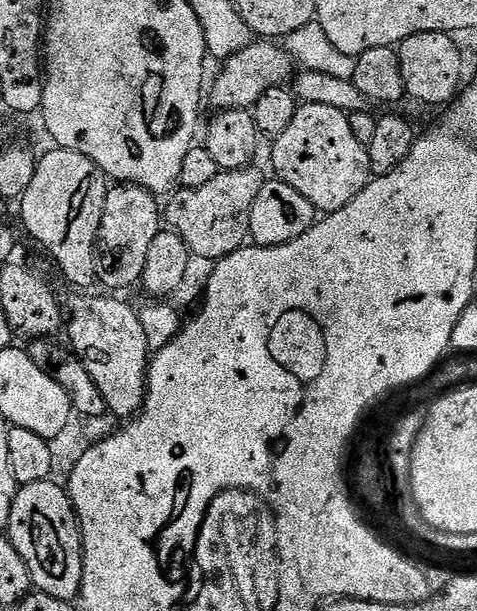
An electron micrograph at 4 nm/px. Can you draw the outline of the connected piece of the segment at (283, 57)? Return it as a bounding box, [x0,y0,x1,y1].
[209,41,297,112]

